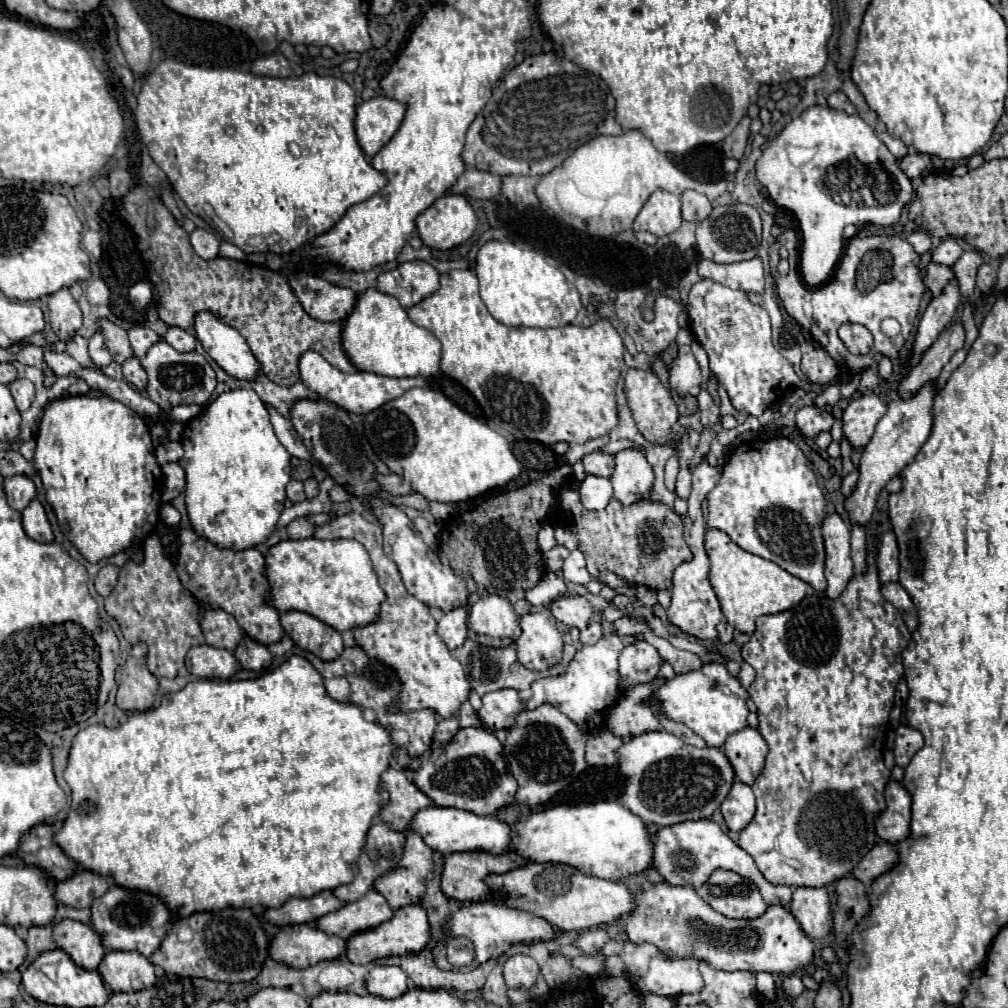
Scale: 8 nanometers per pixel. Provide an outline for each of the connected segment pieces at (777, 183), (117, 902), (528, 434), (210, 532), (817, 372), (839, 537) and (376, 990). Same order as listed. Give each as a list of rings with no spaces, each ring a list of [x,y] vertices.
[[[821,106],[805,110],[799,118],[791,120],[773,142],[767,144],[763,156],[757,160],[757,180],[767,188],[769,196],[779,208],[795,214],[799,220],[803,234],[801,272],[809,286],[823,284],[833,272],[843,250],[843,228],[847,224],[891,226],[899,220],[903,206],[909,204],[913,194],[911,182],[901,172],[895,156],[887,150],[887,146],[883,156],[883,142],[875,136],[873,128],[865,120],[861,120],[857,114],[849,116],[845,112]]]
[[[123,886],[109,888],[105,896],[93,900],[91,904],[93,928],[105,936],[105,948],[109,950],[137,950],[143,956],[151,956],[167,934],[165,928],[169,928],[169,918],[171,912],[159,896]]]
[[[451,270],[447,274],[441,274],[441,288],[437,292],[433,292],[431,296],[423,298],[419,304],[407,308],[407,314],[409,318],[427,328],[429,332],[435,334],[435,338],[441,342],[441,370],[455,378],[457,382],[461,382],[473,396],[475,400],[481,404],[483,412],[491,418],[491,420],[497,420],[501,424],[501,432],[507,432],[507,436],[515,438],[515,440],[537,440],[537,442],[543,442],[547,446],[555,444],[555,442],[569,442],[569,444],[583,444],[591,438],[601,438],[601,436],[607,436],[619,422],[619,410],[617,410],[617,398],[615,398],[615,388],[617,388],[617,380],[621,376],[621,368],[625,366],[623,362],[623,342],[617,334],[617,330],[611,326],[611,322],[607,320],[599,320],[597,324],[589,326],[589,328],[581,328],[581,326],[573,326],[573,324],[567,324],[567,326],[561,326],[561,328],[527,328],[527,326],[517,326],[517,328],[509,328],[501,322],[497,322],[487,306],[483,304],[483,300],[479,298],[479,280],[475,276],[473,270]]]
[[[249,388],[219,394],[207,410],[183,426],[181,444],[185,454],[179,464],[187,474],[185,502],[193,530],[213,544],[225,544],[225,548],[253,548],[265,542],[283,512],[285,486],[291,480],[291,454],[277,440],[263,400]]]
[[[815,348],[815,350],[805,352],[801,370],[815,384],[829,384],[839,374],[837,362],[831,358],[831,354],[825,348]]]
[[[829,514],[823,520],[823,538],[827,550],[825,594],[829,598],[837,598],[853,578],[853,562],[851,562],[851,548],[849,548],[851,530],[839,514]]]
[[[375,966],[367,976],[367,990],[375,996],[397,998],[407,990],[407,974],[399,966]]]

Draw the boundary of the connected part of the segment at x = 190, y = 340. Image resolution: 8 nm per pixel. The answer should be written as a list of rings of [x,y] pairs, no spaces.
[[[169,328],[163,340],[173,346],[177,352],[193,352],[195,350],[195,336],[181,330],[181,328]]]

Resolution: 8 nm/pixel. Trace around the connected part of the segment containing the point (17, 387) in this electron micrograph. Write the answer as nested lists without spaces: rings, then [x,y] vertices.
[[[15,380],[9,384],[9,390],[15,398],[15,404],[17,404],[17,410],[23,412],[31,406],[33,398],[35,398],[35,388],[33,388],[33,382],[29,380]]]

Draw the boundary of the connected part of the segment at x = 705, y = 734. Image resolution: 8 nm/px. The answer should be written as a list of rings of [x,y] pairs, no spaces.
[[[703,664],[695,672],[675,676],[655,692],[655,700],[657,710],[661,710],[667,718],[689,726],[709,746],[723,746],[729,734],[747,726],[749,692],[735,676],[727,672],[725,664]]]

